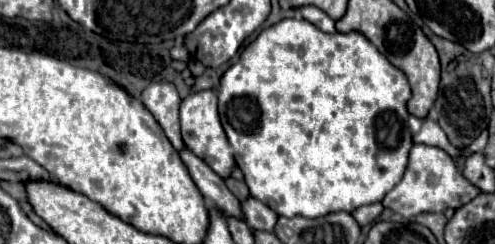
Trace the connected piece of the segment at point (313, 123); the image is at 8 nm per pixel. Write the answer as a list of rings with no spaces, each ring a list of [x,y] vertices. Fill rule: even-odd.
[[[283,19],[277,25],[263,29],[257,35],[257,39],[245,47],[239,61],[235,65],[231,65],[225,71],[225,75],[221,77],[221,85],[219,85],[217,93],[219,93],[221,125],[229,137],[237,167],[245,175],[245,183],[251,191],[251,197],[265,203],[277,215],[283,215],[283,217],[301,215],[301,217],[317,219],[317,217],[327,217],[327,215],[339,213],[339,211],[355,211],[357,207],[381,201],[401,181],[401,177],[405,173],[409,151],[413,147],[411,139],[403,139],[403,137],[407,137],[405,131],[407,131],[407,119],[409,119],[409,111],[407,111],[407,101],[411,99],[409,81],[403,75],[403,71],[393,67],[377,51],[377,47],[365,35],[361,35],[357,31],[347,33],[347,35],[343,35],[343,33],[329,35],[329,33],[319,31],[315,25],[307,23],[305,19]]]

